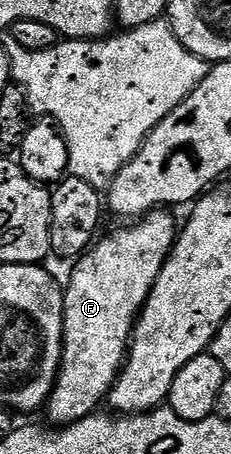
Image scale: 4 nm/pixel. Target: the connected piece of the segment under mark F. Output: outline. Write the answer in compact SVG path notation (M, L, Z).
M162 208L153 210L150 214L146 214L144 218L134 221L132 224L125 224L122 230L117 230L114 234L109 234L105 239L102 237L100 241L89 247L80 258L76 259L73 275L69 278L69 286L64 291L65 295L65 335L63 336L63 352L61 353L61 369L57 371L57 382L53 385L53 390L49 394L47 403L47 411L49 410L49 418L54 427L69 426L73 422L83 420L87 415L94 413L98 409L100 402L104 403L109 397L109 393L113 391L113 385L117 383L117 377L121 374L121 367L125 365L125 359L129 352L129 343L133 337L133 328L137 325L137 315L140 314L142 308L145 307L145 301L149 298L149 293L153 291L155 280L159 276L159 272L163 268L165 261L169 259L169 254L173 251L173 244L177 240L179 233L179 222L176 222L169 214L168 209Z

